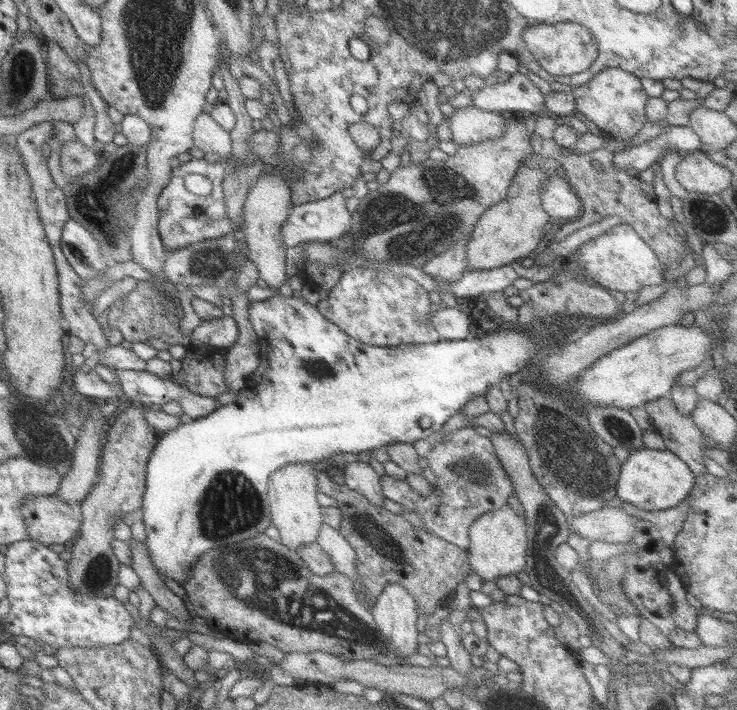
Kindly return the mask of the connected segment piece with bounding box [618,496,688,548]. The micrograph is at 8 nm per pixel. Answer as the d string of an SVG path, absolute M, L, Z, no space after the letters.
M688 496L673 508L656 510L655 512L645 512L632 505L623 504L623 502L619 504L618 508L635 518L648 520L657 529L664 546L671 548L677 531L681 530L688 509L687 499Z

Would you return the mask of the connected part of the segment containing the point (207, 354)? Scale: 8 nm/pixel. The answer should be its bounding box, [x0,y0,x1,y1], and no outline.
[171,346,228,399]

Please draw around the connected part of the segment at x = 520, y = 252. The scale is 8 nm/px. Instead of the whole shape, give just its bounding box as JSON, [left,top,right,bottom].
[465,163,551,271]

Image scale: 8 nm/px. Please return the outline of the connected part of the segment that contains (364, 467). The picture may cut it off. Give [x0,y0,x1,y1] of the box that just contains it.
[341,461,383,508]

